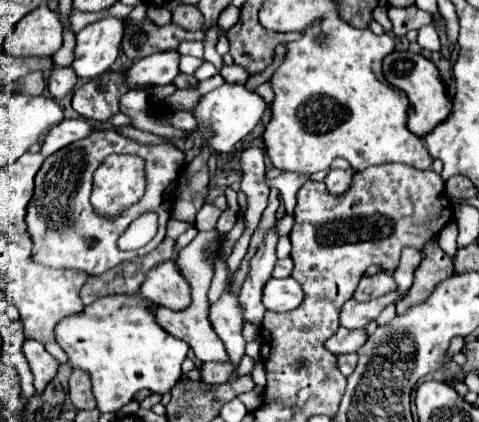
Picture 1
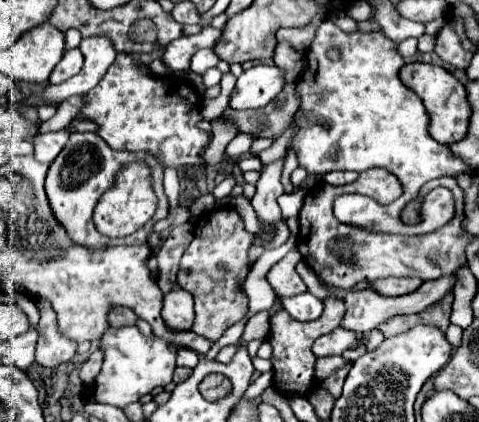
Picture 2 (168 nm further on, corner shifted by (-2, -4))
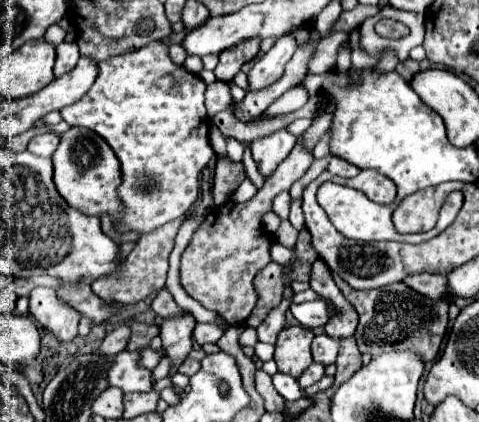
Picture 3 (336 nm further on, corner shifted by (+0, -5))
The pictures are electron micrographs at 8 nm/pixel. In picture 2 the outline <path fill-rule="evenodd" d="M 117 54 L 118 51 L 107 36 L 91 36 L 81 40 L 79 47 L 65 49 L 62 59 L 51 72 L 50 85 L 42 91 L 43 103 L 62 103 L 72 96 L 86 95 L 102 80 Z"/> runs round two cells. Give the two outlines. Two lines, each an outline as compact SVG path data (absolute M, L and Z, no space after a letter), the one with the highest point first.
M107 36L83 39L79 49L84 57L82 70L66 82L46 86L42 91L44 104L62 103L72 96L86 95L98 85L119 54Z
M79 47L65 49L62 59L55 66L49 77L50 85L66 82L82 70L84 57Z

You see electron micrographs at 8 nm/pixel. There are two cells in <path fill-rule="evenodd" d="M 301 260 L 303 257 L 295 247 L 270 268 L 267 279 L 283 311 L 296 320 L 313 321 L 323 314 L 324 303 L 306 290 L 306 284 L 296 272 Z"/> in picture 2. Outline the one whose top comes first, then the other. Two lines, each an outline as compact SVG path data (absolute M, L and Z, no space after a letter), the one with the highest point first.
M295 247L268 271L268 283L276 292L278 303L285 298L298 296L307 291L306 284L296 272L297 264L301 260L303 257Z
M305 291L303 294L283 299L280 308L288 313L291 318L300 321L313 321L323 314L324 303L316 296Z

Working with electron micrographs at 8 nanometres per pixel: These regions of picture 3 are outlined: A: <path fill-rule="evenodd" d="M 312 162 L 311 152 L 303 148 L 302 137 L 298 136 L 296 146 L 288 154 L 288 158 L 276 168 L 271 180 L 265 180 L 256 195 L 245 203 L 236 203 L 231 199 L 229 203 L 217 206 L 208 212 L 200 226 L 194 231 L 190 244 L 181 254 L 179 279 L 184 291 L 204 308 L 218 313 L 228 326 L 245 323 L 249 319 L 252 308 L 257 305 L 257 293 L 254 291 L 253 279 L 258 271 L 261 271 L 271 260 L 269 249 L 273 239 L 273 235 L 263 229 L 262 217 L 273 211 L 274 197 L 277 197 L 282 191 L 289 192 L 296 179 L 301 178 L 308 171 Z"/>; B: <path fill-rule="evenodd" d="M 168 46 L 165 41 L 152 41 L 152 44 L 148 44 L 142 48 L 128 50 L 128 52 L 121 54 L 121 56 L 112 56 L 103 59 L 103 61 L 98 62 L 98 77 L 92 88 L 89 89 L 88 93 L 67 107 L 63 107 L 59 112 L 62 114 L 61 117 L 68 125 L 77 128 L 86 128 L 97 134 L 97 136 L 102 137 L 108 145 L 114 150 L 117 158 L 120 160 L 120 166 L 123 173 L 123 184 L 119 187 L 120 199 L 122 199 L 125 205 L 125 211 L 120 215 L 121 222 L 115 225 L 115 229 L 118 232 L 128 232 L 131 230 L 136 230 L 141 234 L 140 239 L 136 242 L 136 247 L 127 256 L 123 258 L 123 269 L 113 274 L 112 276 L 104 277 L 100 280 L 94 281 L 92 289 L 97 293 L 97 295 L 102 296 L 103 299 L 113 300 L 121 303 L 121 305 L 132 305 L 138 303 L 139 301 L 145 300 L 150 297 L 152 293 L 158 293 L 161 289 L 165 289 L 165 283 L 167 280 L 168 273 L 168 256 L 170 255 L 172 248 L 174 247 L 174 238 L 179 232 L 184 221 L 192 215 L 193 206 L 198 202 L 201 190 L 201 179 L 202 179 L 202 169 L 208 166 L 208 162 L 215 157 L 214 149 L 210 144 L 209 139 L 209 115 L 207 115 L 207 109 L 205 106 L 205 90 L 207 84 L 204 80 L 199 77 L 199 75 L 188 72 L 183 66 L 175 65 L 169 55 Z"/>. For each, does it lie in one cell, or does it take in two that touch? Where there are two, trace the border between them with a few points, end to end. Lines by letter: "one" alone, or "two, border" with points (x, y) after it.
A: one
B: two, border (191, 211), (187, 211), (151, 231), (141, 234)

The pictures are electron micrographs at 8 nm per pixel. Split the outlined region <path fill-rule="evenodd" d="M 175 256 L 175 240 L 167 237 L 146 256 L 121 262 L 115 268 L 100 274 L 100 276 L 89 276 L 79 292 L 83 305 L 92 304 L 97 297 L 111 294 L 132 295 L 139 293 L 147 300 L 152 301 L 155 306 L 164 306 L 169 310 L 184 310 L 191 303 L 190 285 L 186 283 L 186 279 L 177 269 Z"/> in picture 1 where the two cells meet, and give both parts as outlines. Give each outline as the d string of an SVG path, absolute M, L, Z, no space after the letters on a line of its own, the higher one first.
M167 237L146 256L121 262L100 276L89 276L79 292L83 305L92 304L97 297L139 293L149 269L160 262L174 259L175 256L175 240Z
M170 259L149 269L139 288L139 295L169 310L184 310L191 303L190 285L177 269L176 260Z

